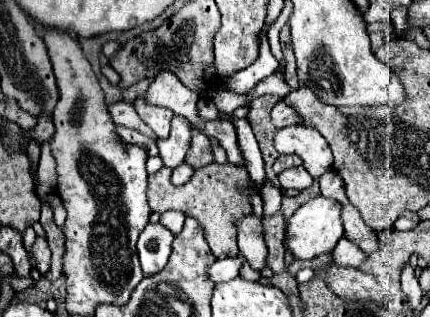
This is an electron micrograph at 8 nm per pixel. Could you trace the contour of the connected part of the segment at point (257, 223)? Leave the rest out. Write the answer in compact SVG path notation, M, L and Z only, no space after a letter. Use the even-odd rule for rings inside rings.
M254 214L238 222L238 248L250 268L260 272L266 266L266 244L262 240L262 220Z

